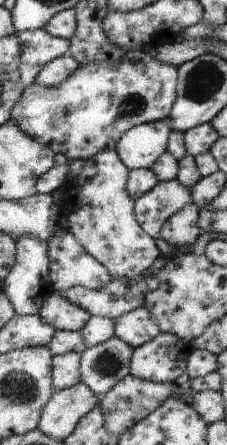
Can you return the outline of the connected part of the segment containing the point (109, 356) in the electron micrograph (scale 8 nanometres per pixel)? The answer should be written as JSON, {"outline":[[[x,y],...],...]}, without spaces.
{"outline":[[[121,337],[89,347],[83,353],[82,382],[89,385],[100,397],[106,396],[122,380],[133,373],[136,348]]]}

